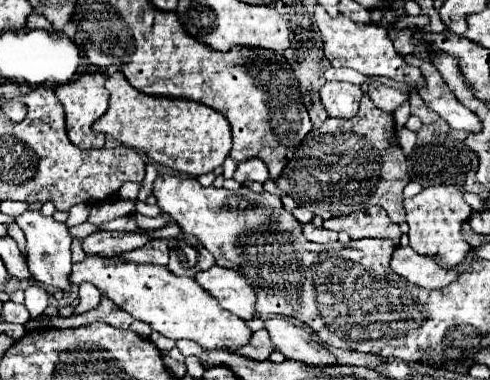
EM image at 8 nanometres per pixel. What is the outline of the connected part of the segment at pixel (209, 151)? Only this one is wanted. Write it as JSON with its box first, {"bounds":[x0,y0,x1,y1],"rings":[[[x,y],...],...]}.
{"bounds":[94,72,230,176],"rings":[[[120,72],[108,76],[106,88],[110,92],[110,106],[106,114],[94,122],[94,132],[110,134],[124,146],[144,152],[150,160],[192,176],[212,172],[216,166],[222,166],[230,154],[230,122],[218,114],[218,110],[186,98],[142,94],[134,90]]]}

